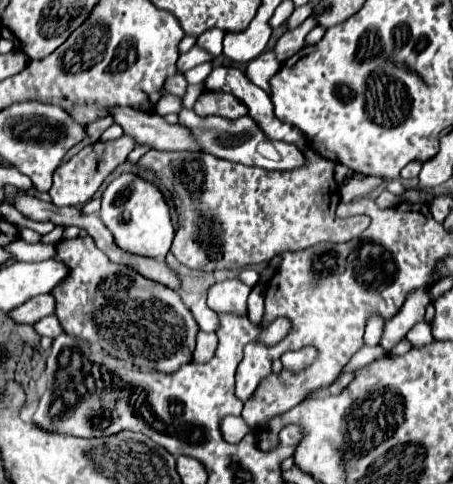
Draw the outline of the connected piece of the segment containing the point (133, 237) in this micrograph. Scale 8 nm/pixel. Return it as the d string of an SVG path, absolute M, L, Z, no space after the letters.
M132 172L114 178L102 194L100 218L106 224L106 228L110 228L116 244L122 246L122 250L148 258L158 258L158 260L166 258L174 238L172 216L164 194L152 182Z

